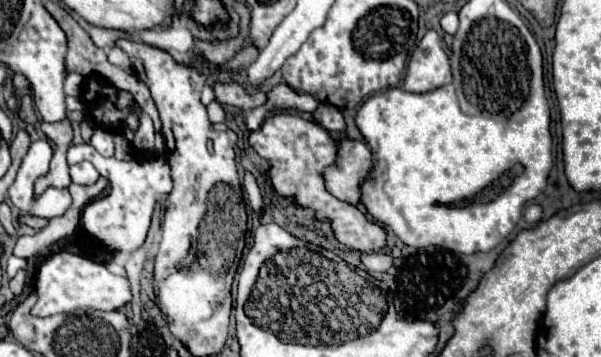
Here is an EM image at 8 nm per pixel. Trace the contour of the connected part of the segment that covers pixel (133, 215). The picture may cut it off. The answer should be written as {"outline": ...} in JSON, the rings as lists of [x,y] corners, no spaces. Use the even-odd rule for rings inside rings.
{"outline":[[[71,144],[67,150],[67,162],[77,164],[79,160],[89,160],[99,170],[101,176],[109,178],[111,184],[109,196],[87,204],[87,208],[83,210],[81,224],[85,232],[91,234],[95,240],[99,240],[107,248],[107,252],[135,252],[145,242],[157,196],[169,194],[173,188],[167,160],[157,158],[153,162],[147,160],[125,162],[101,156],[91,144],[79,144],[79,146]]]}

